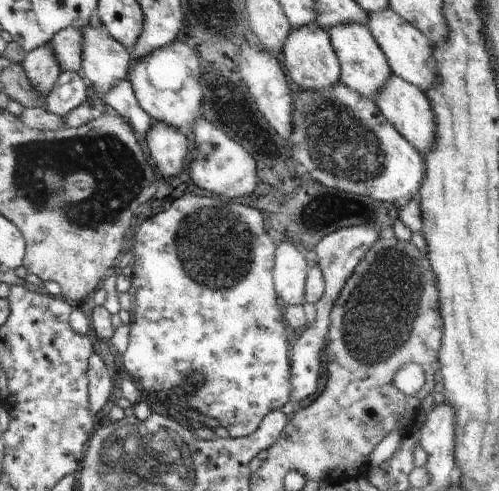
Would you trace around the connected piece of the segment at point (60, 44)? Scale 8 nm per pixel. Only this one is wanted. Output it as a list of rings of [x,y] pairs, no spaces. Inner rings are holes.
[[[67,27],[60,30],[48,42],[59,68],[63,71],[82,72],[82,32],[78,28]]]

